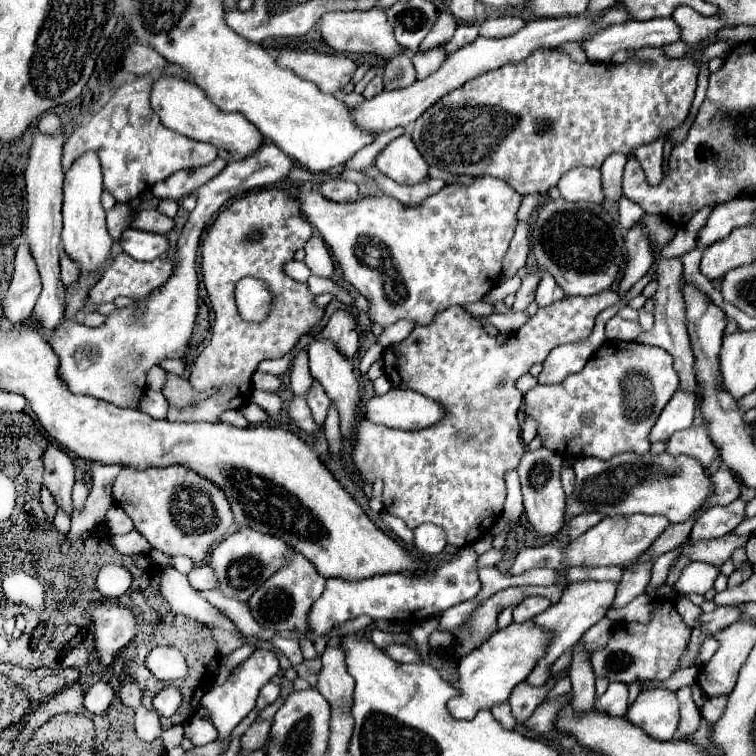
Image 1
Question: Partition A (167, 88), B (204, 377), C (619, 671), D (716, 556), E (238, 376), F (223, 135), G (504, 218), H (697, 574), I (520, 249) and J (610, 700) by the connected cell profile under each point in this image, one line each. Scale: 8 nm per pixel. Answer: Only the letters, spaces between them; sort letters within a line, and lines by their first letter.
A F
B E
C
D
G
H
I
J

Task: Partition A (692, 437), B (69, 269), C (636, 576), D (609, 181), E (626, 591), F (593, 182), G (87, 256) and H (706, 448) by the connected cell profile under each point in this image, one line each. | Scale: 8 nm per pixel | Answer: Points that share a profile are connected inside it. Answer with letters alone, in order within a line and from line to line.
A H
B
C E
D
F
G

